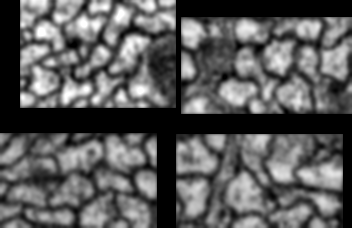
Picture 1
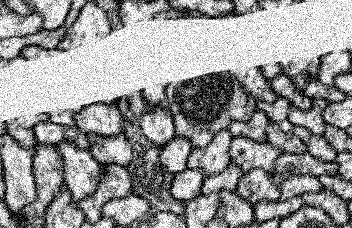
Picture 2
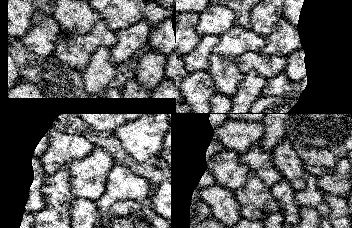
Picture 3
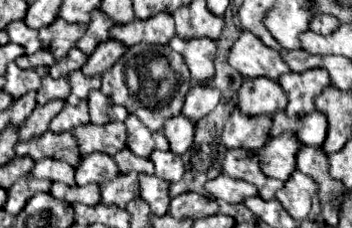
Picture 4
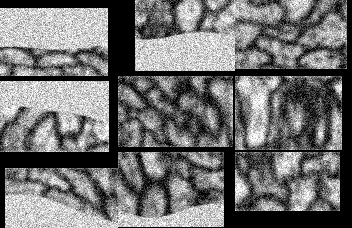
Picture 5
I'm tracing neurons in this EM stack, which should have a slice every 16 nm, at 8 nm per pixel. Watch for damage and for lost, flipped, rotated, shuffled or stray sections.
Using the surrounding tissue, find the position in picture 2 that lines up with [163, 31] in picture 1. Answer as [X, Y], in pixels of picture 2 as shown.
[201, 12]

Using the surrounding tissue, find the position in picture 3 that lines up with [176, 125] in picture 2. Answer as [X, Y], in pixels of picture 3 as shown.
[161, 218]

